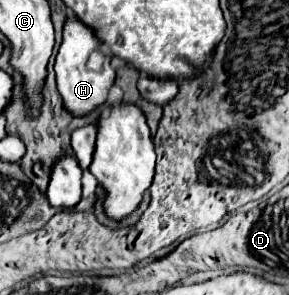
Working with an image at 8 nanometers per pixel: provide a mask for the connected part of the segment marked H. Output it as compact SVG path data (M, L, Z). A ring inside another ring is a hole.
M75 16L67 20L65 30L63 30L63 42L59 46L57 60L55 60L55 74L57 74L57 88L63 98L63 106L73 116L87 116L95 112L99 106L107 102L109 92L115 86L115 70L109 64L111 56L107 54L103 56L103 66L99 72L91 70L87 64L91 54L99 50L99 44L101 42L97 40L95 32L89 26L83 26L83 22L79 22Z

